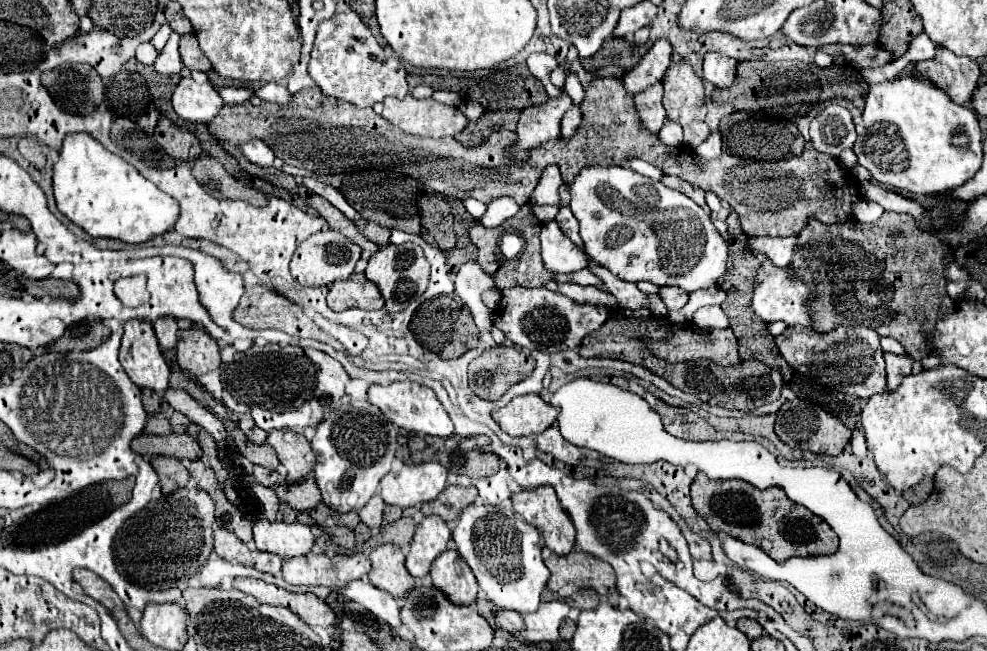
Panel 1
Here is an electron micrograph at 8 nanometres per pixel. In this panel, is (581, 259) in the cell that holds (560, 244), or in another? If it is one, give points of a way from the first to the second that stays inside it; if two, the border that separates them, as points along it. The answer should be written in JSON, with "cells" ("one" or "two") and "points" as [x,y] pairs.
{"cells":"one","points":[[578,259]]}

